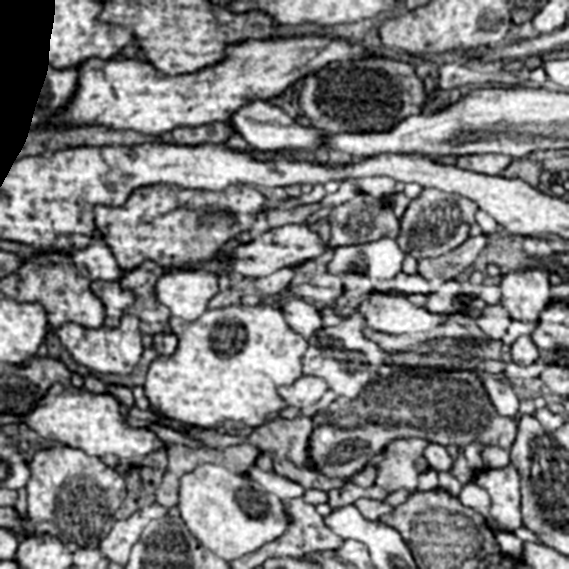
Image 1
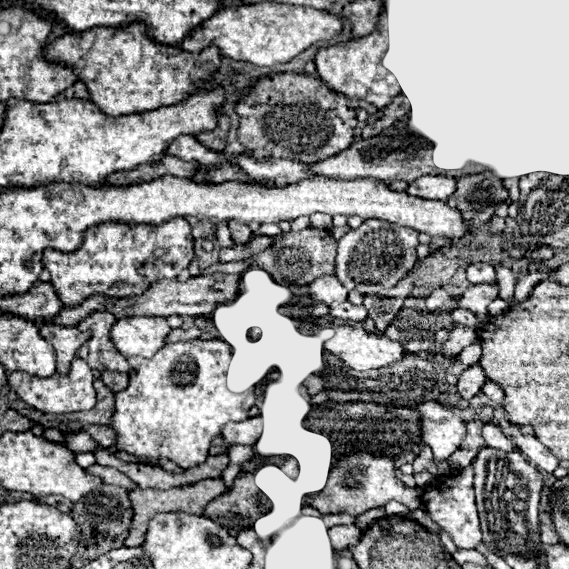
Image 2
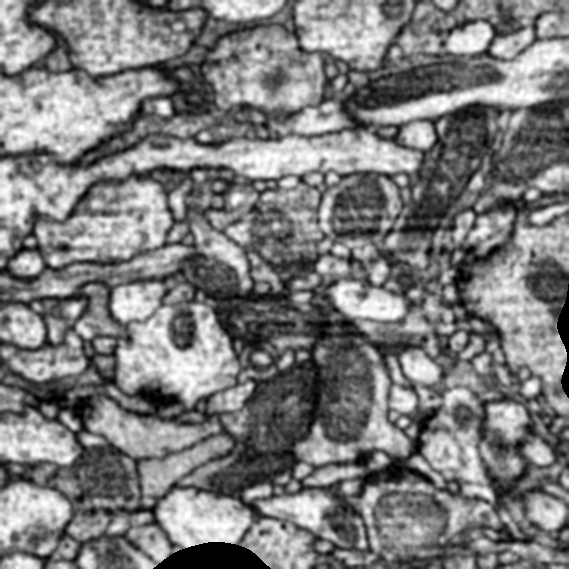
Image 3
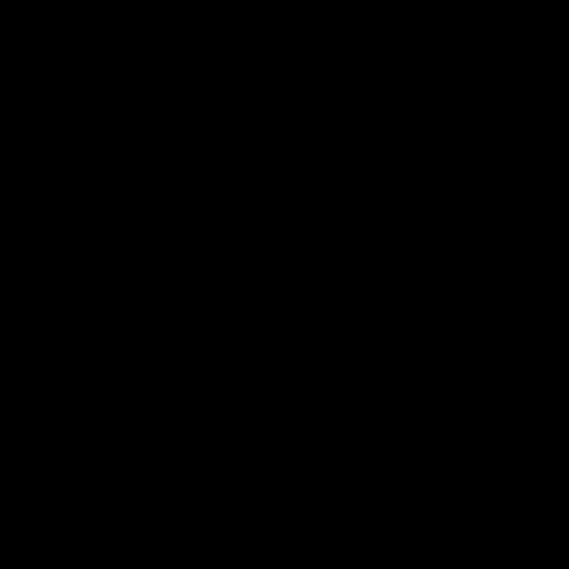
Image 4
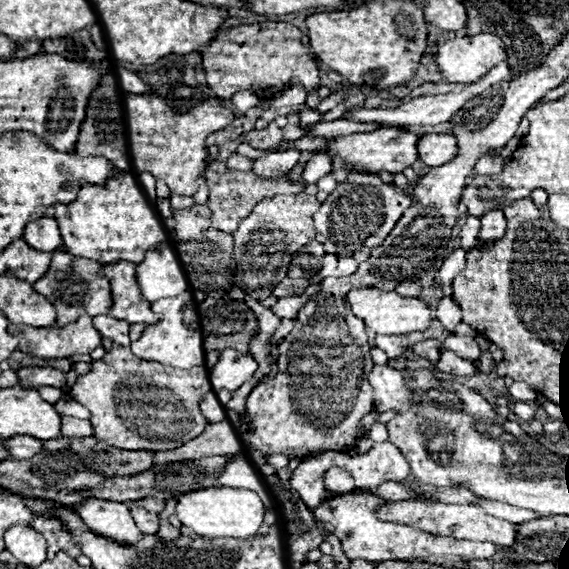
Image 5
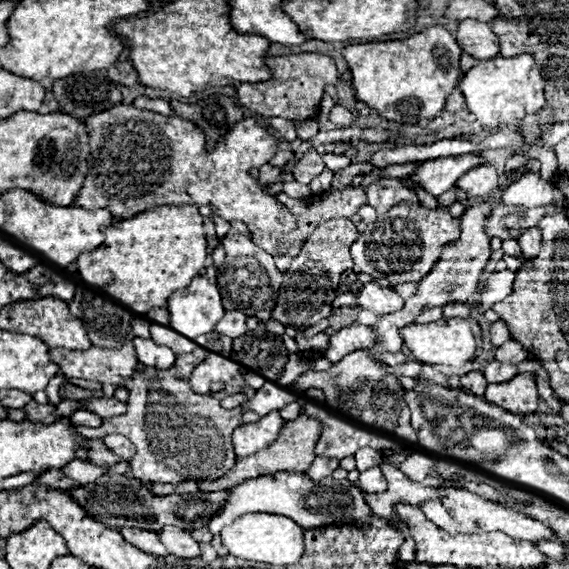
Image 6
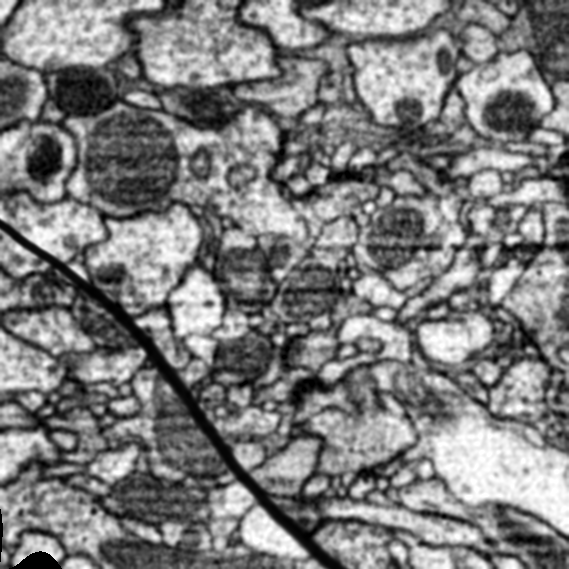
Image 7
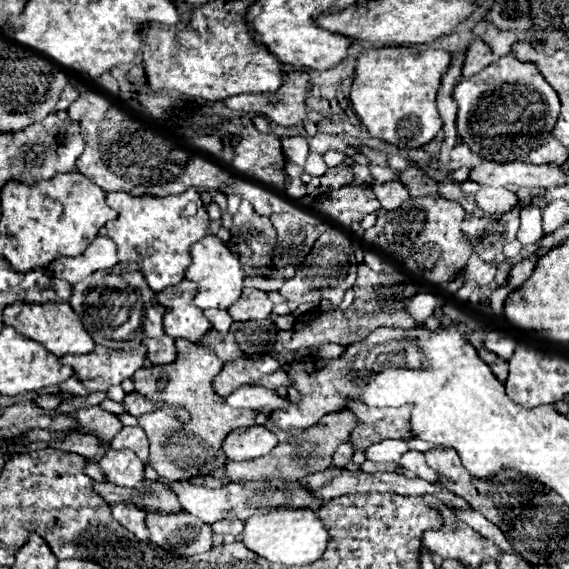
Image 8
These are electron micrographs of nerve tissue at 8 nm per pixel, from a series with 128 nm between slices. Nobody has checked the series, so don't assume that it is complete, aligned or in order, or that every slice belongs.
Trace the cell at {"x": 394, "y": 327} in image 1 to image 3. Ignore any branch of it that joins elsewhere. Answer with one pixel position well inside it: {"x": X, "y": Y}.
{"x": 356, "y": 300}

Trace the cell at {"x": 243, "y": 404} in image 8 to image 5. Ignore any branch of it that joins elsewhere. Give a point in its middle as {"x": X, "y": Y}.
{"x": 234, "y": 368}

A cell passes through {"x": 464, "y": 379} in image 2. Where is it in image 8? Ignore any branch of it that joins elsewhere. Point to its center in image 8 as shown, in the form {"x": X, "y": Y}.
{"x": 547, "y": 365}

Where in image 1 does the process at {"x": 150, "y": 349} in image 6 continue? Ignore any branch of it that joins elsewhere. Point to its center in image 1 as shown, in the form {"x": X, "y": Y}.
{"x": 165, "y": 344}

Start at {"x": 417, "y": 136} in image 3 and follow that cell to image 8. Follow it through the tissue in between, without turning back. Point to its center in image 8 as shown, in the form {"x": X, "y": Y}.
{"x": 494, "y": 200}

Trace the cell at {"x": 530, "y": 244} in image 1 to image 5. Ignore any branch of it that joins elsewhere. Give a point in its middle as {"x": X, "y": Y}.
{"x": 470, "y": 232}

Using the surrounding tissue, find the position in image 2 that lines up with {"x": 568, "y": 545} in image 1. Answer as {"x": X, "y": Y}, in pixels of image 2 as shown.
{"x": 526, "y": 566}

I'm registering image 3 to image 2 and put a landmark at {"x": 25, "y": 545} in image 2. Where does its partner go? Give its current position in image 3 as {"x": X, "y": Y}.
{"x": 23, "y": 516}

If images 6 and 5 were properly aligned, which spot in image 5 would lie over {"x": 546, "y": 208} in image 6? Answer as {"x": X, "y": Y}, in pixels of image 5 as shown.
{"x": 511, "y": 183}

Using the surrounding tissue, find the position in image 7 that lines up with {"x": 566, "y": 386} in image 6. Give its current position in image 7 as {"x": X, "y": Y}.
{"x": 565, "y": 384}

